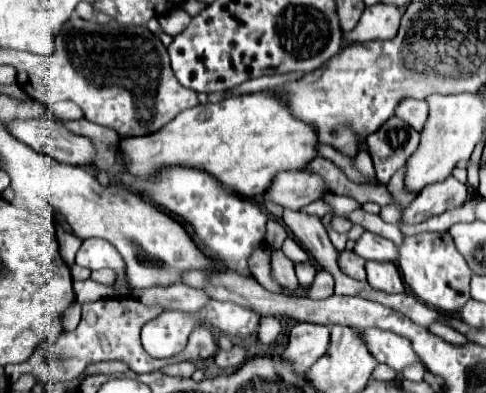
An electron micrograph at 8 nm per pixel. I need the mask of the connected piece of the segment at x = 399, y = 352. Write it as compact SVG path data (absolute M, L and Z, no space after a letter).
M377 327L361 329L361 335L369 353L379 363L387 363L389 367L393 367L397 373L401 373L407 365L413 365L419 361L415 351L411 351L411 343L407 343L407 339L399 335L393 335Z

